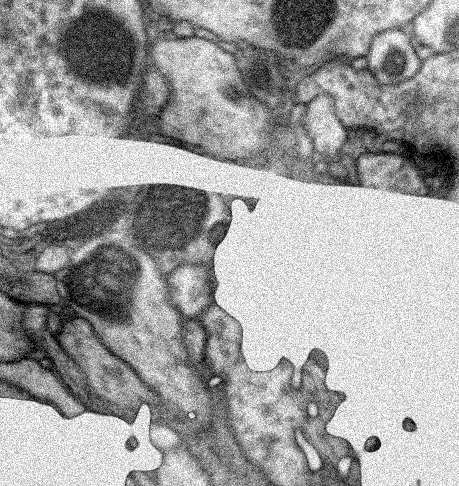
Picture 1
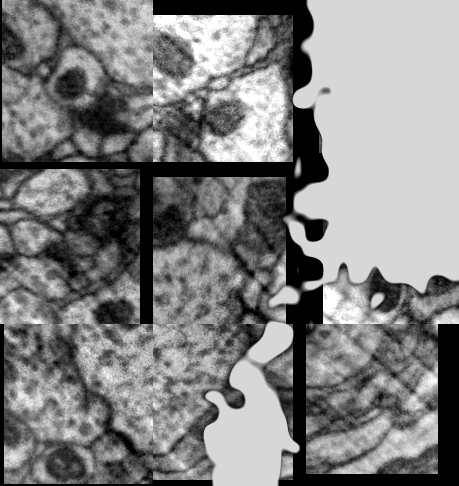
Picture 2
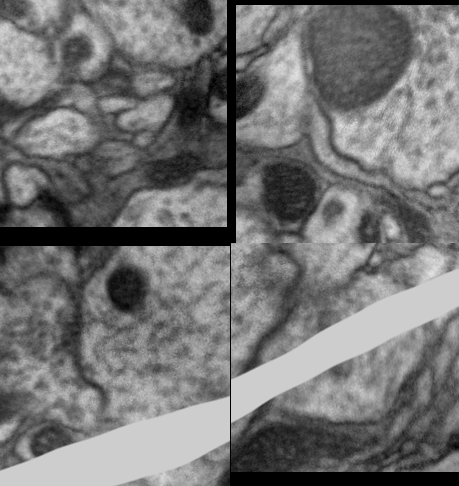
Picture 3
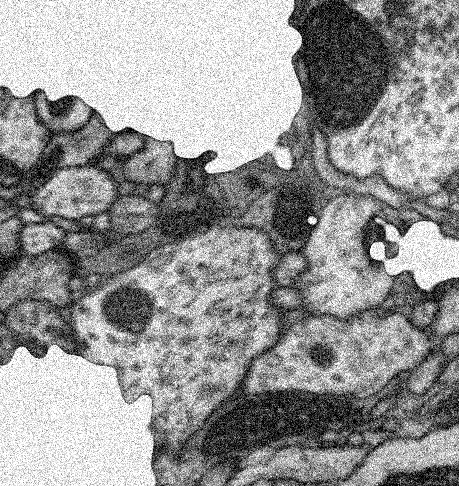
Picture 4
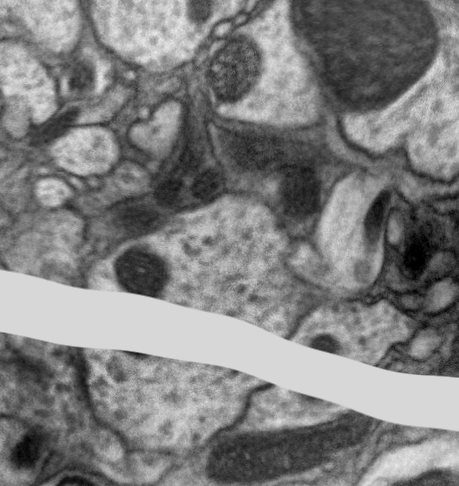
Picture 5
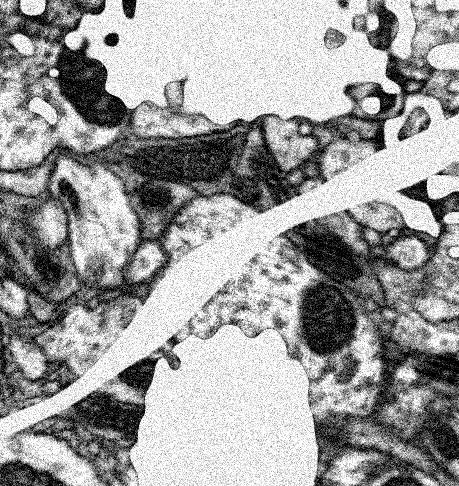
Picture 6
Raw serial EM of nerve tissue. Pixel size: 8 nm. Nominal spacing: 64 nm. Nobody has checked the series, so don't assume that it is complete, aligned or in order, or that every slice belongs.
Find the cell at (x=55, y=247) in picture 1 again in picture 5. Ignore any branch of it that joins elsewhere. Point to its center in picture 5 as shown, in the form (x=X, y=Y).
(x=396, y=227)

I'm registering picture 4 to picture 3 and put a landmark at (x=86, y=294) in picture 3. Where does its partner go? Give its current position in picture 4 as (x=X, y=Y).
(x=77, y=310)

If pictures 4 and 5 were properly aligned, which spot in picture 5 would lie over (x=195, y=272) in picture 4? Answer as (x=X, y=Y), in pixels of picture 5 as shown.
(x=201, y=245)

